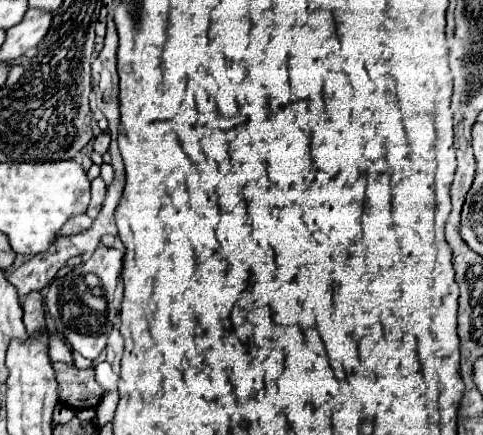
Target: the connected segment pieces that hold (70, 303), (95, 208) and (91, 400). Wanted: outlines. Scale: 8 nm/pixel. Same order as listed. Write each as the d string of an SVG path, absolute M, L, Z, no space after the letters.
M99 246L93 256L77 266L63 278L55 278L49 286L45 306L55 322L55 330L65 336L75 352L95 360L107 346L107 334L117 326L117 314L113 308L115 288L123 264L123 252L119 248Z
M95 178L95 180L91 182L91 202L89 202L87 212L85 212L87 216L95 218L95 216L99 214L99 210L101 210L101 206L103 206L103 196L105 196L105 192L107 192L105 182L103 182L101 178Z
M55 362L53 370L59 384L59 400L65 406L73 410L83 410L83 408L95 408L99 404L103 388L97 384L93 368L79 370L65 362Z

